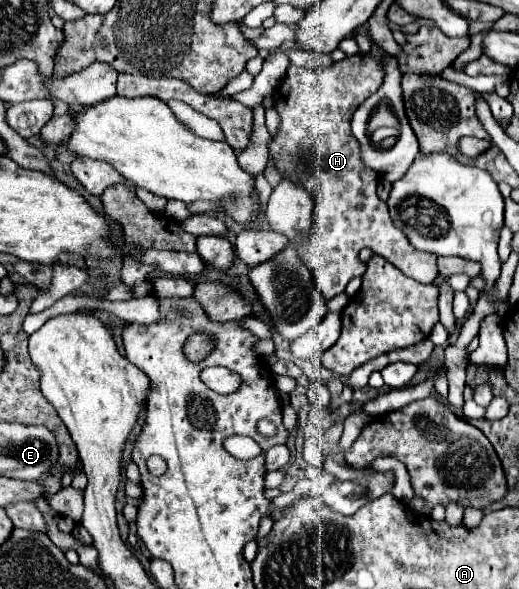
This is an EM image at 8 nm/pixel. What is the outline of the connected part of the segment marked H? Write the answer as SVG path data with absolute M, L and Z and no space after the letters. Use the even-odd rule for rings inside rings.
M373 45L371 53L347 57L321 71L289 65L275 93L275 109L281 125L269 143L269 153L285 179L291 179L315 197L311 241L309 249L301 249L301 257L311 267L317 289L327 301L343 293L351 277L363 275L363 263L359 259L363 247L373 249L419 283L433 283L439 275L437 257L415 251L403 231L391 223L387 205L375 193L379 179L375 171L363 167L359 143L351 133L351 115L381 85L383 67L379 51Z

